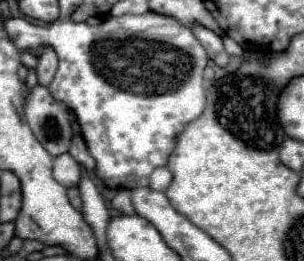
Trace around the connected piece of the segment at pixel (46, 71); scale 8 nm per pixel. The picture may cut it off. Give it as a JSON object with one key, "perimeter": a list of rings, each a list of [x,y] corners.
{"perimeter":[[[45,47],[39,55],[39,63],[37,63],[37,73],[39,73],[39,83],[49,85],[53,81],[53,75],[57,71],[59,65],[59,57],[55,53],[53,47]]]}

